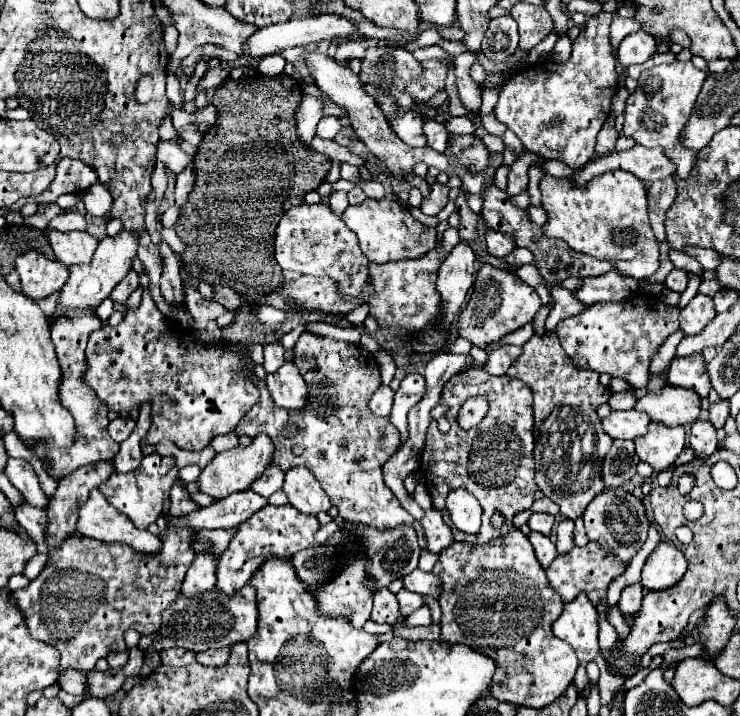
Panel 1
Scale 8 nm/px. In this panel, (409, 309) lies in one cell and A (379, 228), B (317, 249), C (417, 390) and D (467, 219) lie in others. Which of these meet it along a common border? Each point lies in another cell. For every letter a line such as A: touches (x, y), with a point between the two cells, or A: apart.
A: touches (404, 259)
B: touches (369, 273)
C: apart
D: touches (459, 234)

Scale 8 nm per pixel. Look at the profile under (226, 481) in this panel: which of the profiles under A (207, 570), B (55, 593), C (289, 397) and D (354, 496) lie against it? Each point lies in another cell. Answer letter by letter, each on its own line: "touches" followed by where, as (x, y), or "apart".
A: apart
B: touches (233, 493)
C: apart
D: touches (271, 440)

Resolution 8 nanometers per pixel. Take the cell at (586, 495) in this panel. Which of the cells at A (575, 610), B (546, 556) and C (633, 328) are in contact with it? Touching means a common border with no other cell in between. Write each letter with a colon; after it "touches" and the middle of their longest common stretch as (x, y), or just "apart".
A: apart
B: apart
C: touches (570, 358)

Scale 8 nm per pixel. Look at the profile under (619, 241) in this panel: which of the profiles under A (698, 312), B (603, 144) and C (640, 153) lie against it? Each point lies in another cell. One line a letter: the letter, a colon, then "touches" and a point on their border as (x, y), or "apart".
A: apart
B: apart
C: touches (605, 173)

